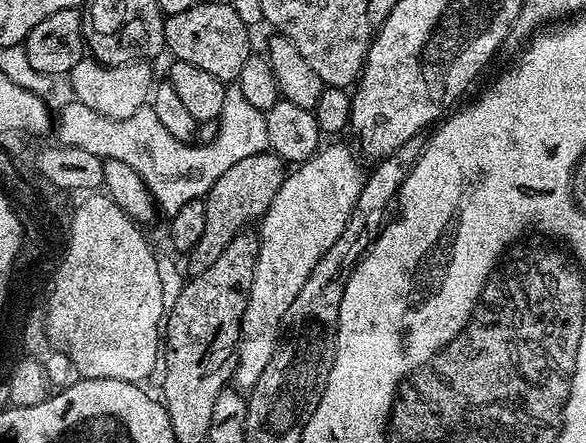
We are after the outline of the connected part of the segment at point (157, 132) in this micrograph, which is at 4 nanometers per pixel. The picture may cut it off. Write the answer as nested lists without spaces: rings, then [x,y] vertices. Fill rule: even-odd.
[[[236,86],[226,87],[223,98],[223,110],[217,120],[219,134],[215,142],[203,144],[186,142],[174,138],[159,122],[159,117],[151,106],[135,110],[131,118],[107,118],[91,106],[83,106],[76,98],[61,108],[55,120],[55,135],[67,148],[87,150],[87,154],[95,154],[102,162],[119,159],[134,168],[135,173],[146,183],[147,190],[153,196],[153,203],[166,217],[187,206],[187,202],[199,200],[209,195],[211,186],[223,178],[226,170],[231,170],[235,162],[243,158],[251,158],[251,154],[259,154],[269,148],[267,138],[267,122],[265,113],[260,112],[247,98],[243,98],[243,90]]]

